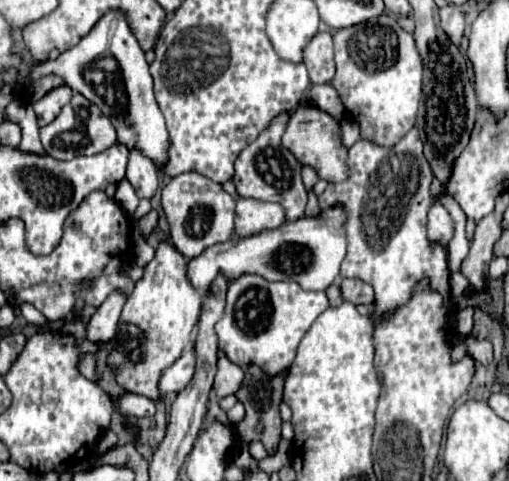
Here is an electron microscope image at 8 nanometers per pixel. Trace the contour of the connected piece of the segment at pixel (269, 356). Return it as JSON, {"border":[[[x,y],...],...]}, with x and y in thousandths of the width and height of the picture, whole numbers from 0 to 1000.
{"border":[[[477,572],[450,588],[442,655],[422,676],[430,726],[477,767],[509,759],[521,780],[548,780],[572,763],[587,709],[642,638],[639,605],[599,605],[580,584],[532,588],[509,572]]]}

